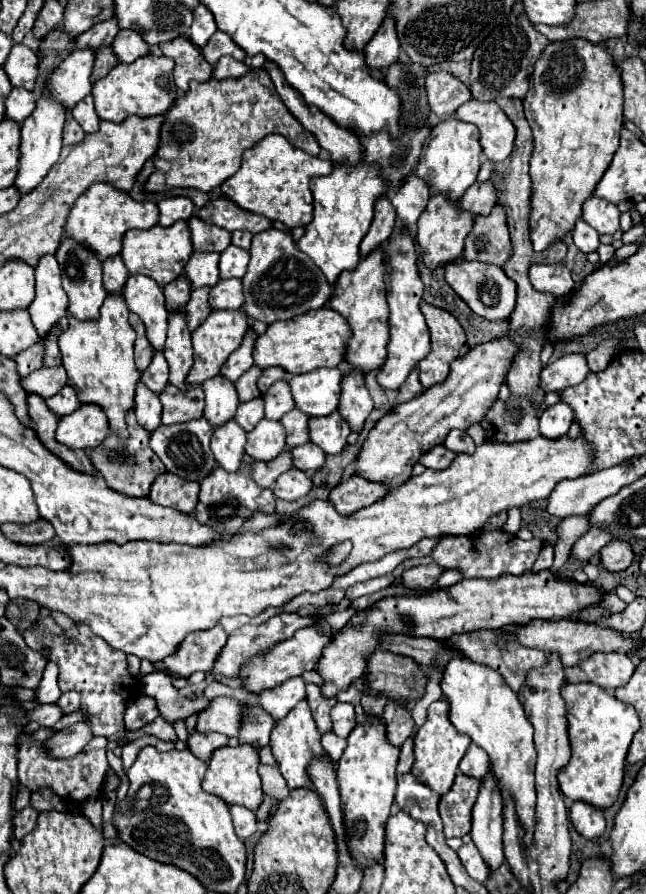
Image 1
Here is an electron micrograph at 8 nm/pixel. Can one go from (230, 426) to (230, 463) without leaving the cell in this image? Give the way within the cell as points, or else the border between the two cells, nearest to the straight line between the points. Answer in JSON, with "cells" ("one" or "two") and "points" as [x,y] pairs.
{"cells":"one","points":[[222,449]]}

